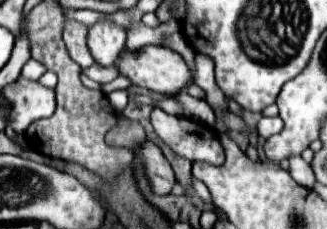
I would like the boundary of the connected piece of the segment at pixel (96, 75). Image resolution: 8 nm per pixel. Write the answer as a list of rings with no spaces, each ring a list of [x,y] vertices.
[[[94,63],[92,67],[88,67],[84,73],[90,79],[94,79],[96,83],[110,83],[110,81],[114,81],[118,77],[118,69],[116,67],[102,67],[98,63]]]

